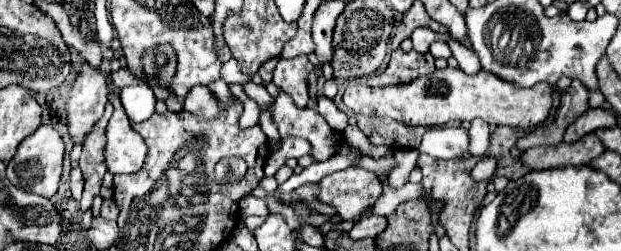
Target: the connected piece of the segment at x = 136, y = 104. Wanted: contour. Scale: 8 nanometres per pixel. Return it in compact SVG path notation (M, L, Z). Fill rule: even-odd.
M129 85L121 89L121 103L133 123L145 121L155 113L155 95L149 85Z

